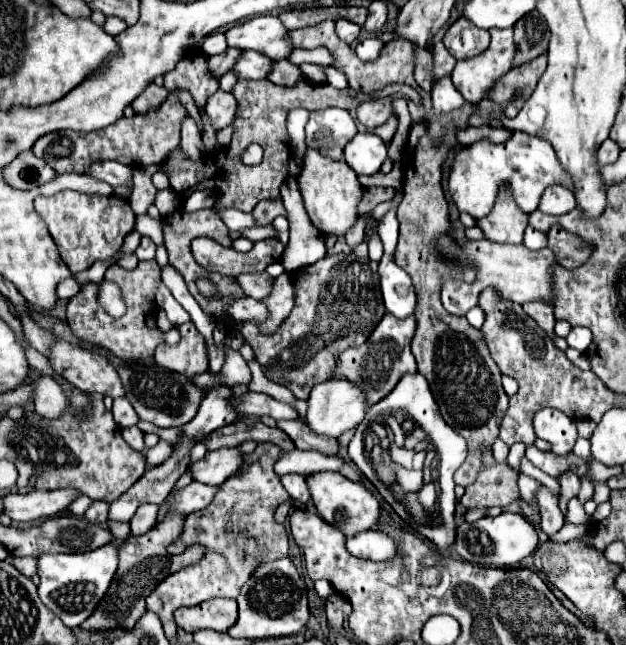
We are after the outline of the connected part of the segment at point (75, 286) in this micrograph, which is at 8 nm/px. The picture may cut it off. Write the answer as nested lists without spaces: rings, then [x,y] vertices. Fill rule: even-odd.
[[[68,278],[68,280],[60,282],[60,286],[58,286],[58,298],[72,298],[78,290],[80,290],[80,284],[74,278]]]

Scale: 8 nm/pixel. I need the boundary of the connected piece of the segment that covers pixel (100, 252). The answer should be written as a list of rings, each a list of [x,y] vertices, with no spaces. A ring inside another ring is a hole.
[[[62,190],[54,196],[38,196],[34,200],[34,208],[46,222],[50,236],[58,246],[60,258],[66,262],[72,274],[88,270],[96,260],[112,258],[120,250],[126,234],[130,234],[136,224],[136,214],[130,208],[130,202],[114,194],[100,196]]]

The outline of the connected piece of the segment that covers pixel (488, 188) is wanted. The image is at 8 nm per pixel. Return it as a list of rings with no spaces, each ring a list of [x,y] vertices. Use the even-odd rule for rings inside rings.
[[[514,132],[512,138],[504,144],[492,144],[488,140],[478,140],[476,144],[466,146],[454,158],[448,186],[450,186],[452,200],[456,202],[460,212],[468,212],[476,220],[488,216],[496,202],[498,188],[502,184],[508,184],[512,188],[516,204],[528,214],[538,208],[540,196],[548,186],[558,184],[574,192],[574,180],[558,162],[556,152],[552,150],[552,144],[544,142],[542,138],[524,134],[524,132]]]

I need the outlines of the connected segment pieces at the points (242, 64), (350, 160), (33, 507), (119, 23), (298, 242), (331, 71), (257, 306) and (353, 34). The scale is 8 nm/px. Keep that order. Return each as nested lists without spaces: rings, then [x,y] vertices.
[[[244,50],[244,54],[240,56],[240,62],[236,62],[234,70],[240,80],[244,80],[244,78],[260,80],[272,72],[272,64],[274,64],[274,60],[268,58],[264,52]]]
[[[356,134],[344,148],[344,160],[356,174],[376,174],[388,158],[388,148],[376,134]]]
[[[62,488],[62,490],[34,490],[28,494],[8,494],[4,496],[4,512],[18,522],[32,522],[40,518],[56,516],[60,510],[68,508],[76,498],[80,496],[80,490]]]
[[[106,18],[106,24],[104,24],[104,30],[106,30],[108,34],[116,36],[116,34],[124,32],[126,28],[128,28],[128,26],[126,26],[126,22],[124,22],[124,20],[120,20],[120,18]]]
[[[290,176],[282,186],[282,202],[288,212],[288,222],[290,222],[290,242],[284,250],[282,264],[286,272],[290,272],[290,270],[310,266],[318,262],[320,258],[324,258],[326,238],[312,226],[294,176]]]
[[[326,66],[326,76],[328,76],[328,84],[334,88],[346,88],[348,86],[344,74],[332,66]]]
[[[244,298],[234,302],[228,308],[228,316],[234,322],[248,322],[248,320],[256,320],[256,322],[266,322],[268,320],[268,308],[264,302],[254,300],[254,298]]]
[[[336,20],[336,34],[346,44],[352,44],[360,36],[360,26],[354,22],[348,22],[348,20]]]

